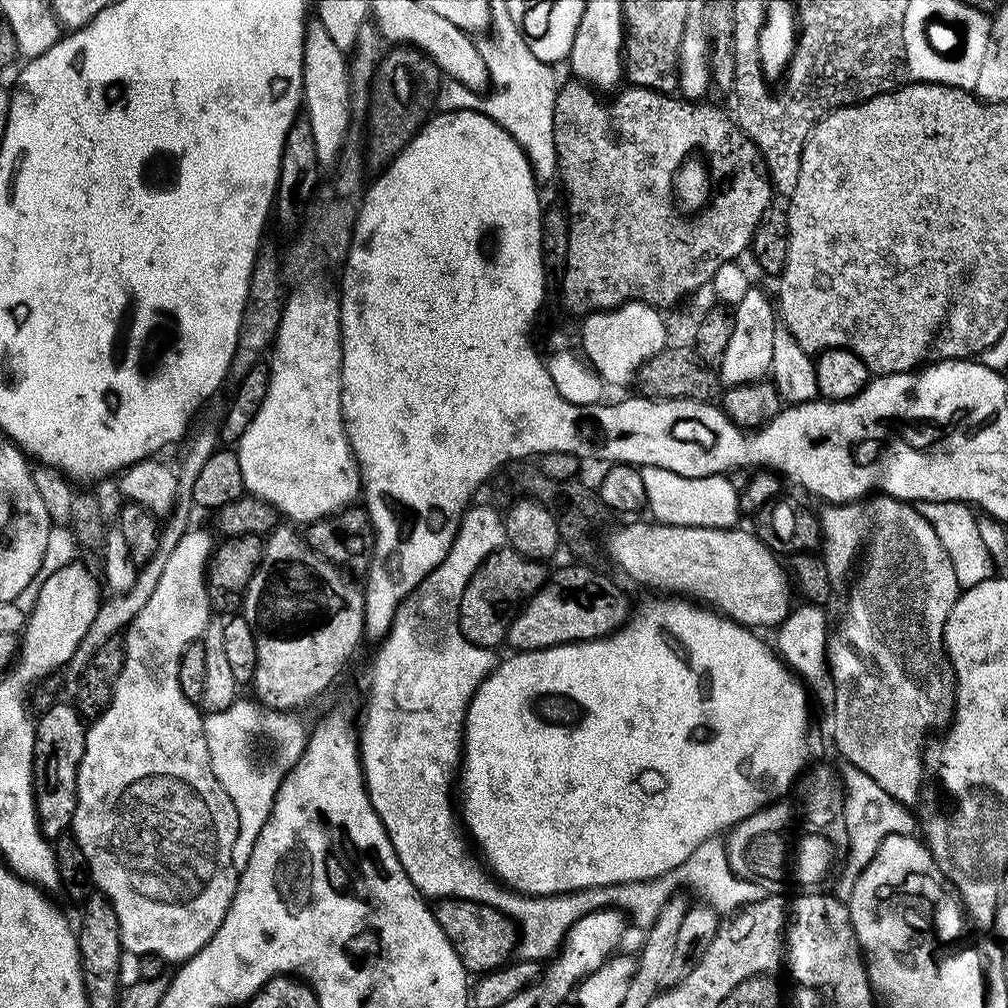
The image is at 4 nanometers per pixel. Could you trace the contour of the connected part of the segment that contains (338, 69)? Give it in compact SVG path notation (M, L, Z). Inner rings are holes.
M316 18L304 29L304 98L302 101L306 119L310 122L310 130L314 130L314 150L318 150L318 162L321 169L328 170L335 165L347 138L351 124L351 88L348 81L348 63L345 49L334 46L326 26Z

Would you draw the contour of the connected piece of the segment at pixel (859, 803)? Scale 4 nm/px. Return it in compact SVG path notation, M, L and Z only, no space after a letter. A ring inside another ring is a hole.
M851 766L839 769L840 779L844 781L844 817L846 818L846 834L848 835L848 858L844 862L842 871L835 881L835 895L846 898L854 890L854 882L870 866L874 854L882 846L888 836L911 836L917 831L918 820L911 816L905 805L898 803L870 774L862 774L862 770ZM840 880L840 881L839 881Z

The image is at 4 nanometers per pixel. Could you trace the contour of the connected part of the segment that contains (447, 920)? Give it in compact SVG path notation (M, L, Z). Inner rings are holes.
M444 898L437 904L440 905L435 905L434 911L438 926L442 926L442 934L446 934L446 938L450 942L454 954L458 954L465 972L469 974L493 972L513 959L518 948L518 929L504 913L475 900Z

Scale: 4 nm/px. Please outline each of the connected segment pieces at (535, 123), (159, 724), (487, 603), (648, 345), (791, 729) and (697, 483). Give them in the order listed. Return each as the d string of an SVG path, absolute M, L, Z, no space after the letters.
M507 22L500 28L500 36L504 39L504 48L500 44L483 45L484 61L488 64L488 74L494 87L487 94L472 92L464 84L448 82L440 89L438 104L445 112L461 112L470 110L471 112L481 112L486 114L502 130L506 130L522 146L526 158L532 167L532 173L536 176L537 181L544 182L557 175L556 151L554 150L554 102L558 91L558 79L554 73L553 65L543 64L538 58L534 58L532 51L525 45L517 25Z
M189 530L174 546L172 553L166 558L166 566L162 569L162 578L158 578L158 587L146 602L146 607L138 613L138 618L123 633L124 665L122 674L118 674L118 682L114 686L114 694L108 709L101 716L91 721L86 731L86 746L82 754L82 762L78 766L78 806L74 810L74 818L70 829L76 837L78 846L82 846L82 854L86 854L89 877L104 896L114 906L114 914L118 914L118 926L122 930L122 942L125 952L136 952L141 956L161 956L169 965L176 966L189 960L222 926L222 918L226 918L226 910L230 910L232 899L236 893L238 870L234 866L234 838L238 838L240 815L226 790L222 790L222 782L214 774L210 766L210 750L206 746L204 733L204 716L201 709L193 701L182 694L182 682L178 682L180 659L186 646L197 643L208 629L208 621L213 619L214 609L208 601L208 565L214 551L214 539L208 532Z
M507 546L489 554L480 563L478 570L474 570L474 574L462 594L462 602L458 610L458 622L465 638L479 648L499 649L499 644L503 645L505 643L510 622L517 612L524 607L525 600L536 593L538 589L544 587L546 583L546 571L544 572L544 568L545 565L541 561L528 560L525 556L518 554Z
M629 300L626 304L620 304L617 308L605 308L588 313L583 317L580 328L580 344L584 347L583 355L593 372L600 377L605 385L611 384L632 384L635 381L637 372L648 363L649 358L660 352L669 343L668 328L664 325L661 309L651 308L640 300Z
M656 598L660 600L644 600L631 609L630 615L623 625L597 640L579 640L576 644L556 644L553 648L543 648L537 652L516 652L509 660L501 659L496 668L478 686L472 695L468 713L464 719L464 739L462 741L462 767L458 772L458 800L464 803L462 808L462 824L467 835L476 839L480 852L484 855L483 863L494 873L495 879L501 885L507 886L521 896L561 896L563 892L580 892L583 888L608 888L611 884L629 884L639 880L653 880L672 872L686 860L702 842L727 833L732 825L750 818L750 814L776 803L787 797L793 791L794 785L802 773L809 767L808 761L808 702L810 696L805 685L790 671L780 656L771 647L769 649L759 640L757 633L743 624L736 624L720 615L715 610L709 610L699 603L687 598Z
M640 468L642 482L646 482L647 507L657 521L678 526L702 526L703 528L730 528L741 515L737 485L728 481L727 475L706 478L686 478L661 468Z

